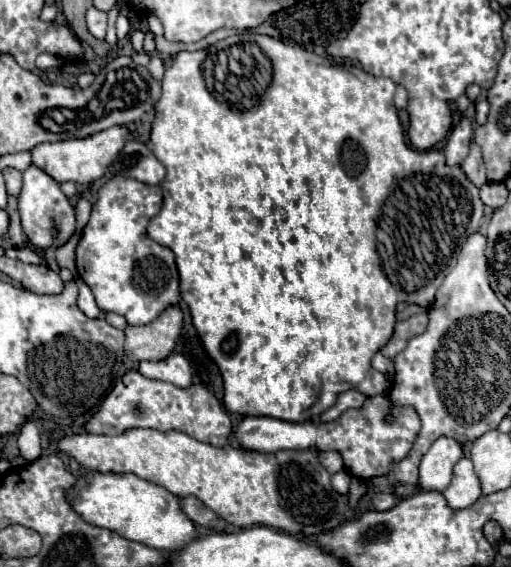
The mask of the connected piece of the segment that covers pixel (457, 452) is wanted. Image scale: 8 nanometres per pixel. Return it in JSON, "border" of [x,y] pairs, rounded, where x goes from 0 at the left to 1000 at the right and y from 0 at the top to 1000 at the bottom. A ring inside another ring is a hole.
{"border":[[[879,771],[855,774],[820,820],[820,862],[871,866],[886,845],[886,820],[906,806],[906,788]]]}

